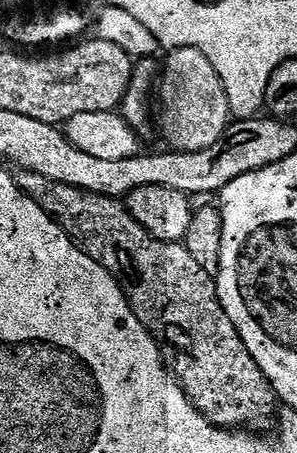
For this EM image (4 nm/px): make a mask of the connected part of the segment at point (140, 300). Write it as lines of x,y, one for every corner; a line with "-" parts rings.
19,171
16,179
26,196
54,217
75,244
117,280
136,318
158,341
162,363
194,403
194,409
217,428
261,429
258,427
280,401
256,366
256,358
248,354
244,338
232,326
232,318
218,297
215,277
193,260
185,243
164,242
148,234
121,199
52,182
52,178
35,172

